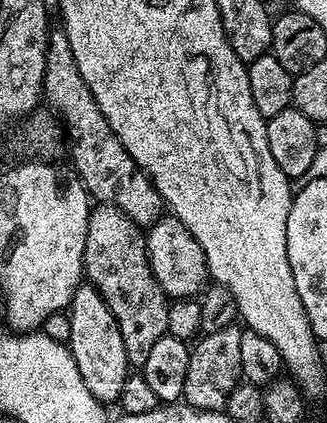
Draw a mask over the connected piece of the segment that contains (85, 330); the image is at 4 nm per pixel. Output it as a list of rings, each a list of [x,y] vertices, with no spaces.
[[[81,285],[66,314],[70,317],[70,337],[66,342],[78,365],[78,373],[82,373],[82,381],[86,381],[86,389],[90,389],[100,403],[115,404],[122,393],[122,385],[128,380],[130,364],[126,357],[126,341],[122,341],[122,329],[114,313],[110,313],[96,287]]]

